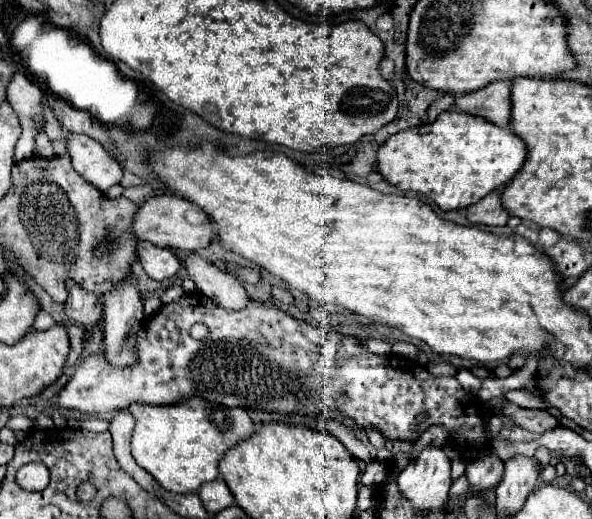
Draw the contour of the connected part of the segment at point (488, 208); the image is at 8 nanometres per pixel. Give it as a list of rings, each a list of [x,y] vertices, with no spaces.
[[[493,191],[479,203],[467,207],[467,219],[471,223],[481,223],[481,225],[505,225],[509,213],[501,205],[501,195]]]

